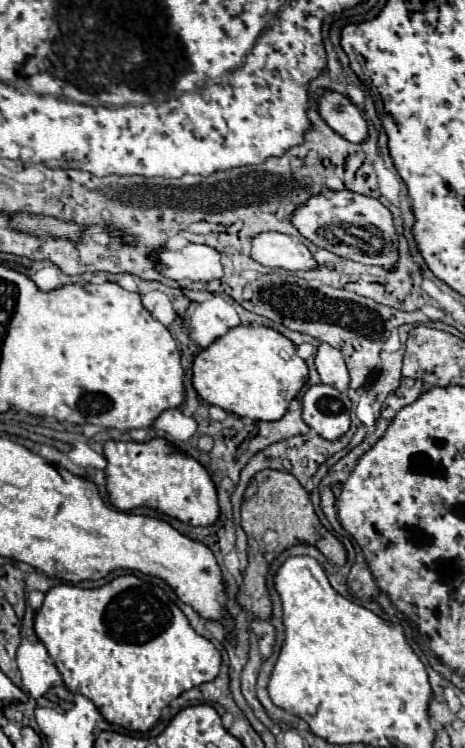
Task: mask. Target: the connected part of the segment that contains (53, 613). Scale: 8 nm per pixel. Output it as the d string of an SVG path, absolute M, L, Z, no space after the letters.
M133 574L117 576L113 582L101 586L101 588L77 588L77 586L67 586L67 584L61 584L61 586L51 588L45 594L45 600L43 600L41 608L35 614L35 634L45 644L49 656L55 660L55 666L61 672L65 686L71 692L85 694L97 706L97 710L101 712L101 716L107 722L117 724L117 726L121 726L125 730L131 730L131 732L149 732L157 724L157 720L161 716L161 710L165 706L169 706L169 702L173 698L177 698L181 692L185 692L185 690L189 690L193 686L199 686L199 684L205 684L205 682L215 680L217 674L219 674L219 668L221 668L221 654L217 652L217 648L207 638L195 634L195 630L189 626L185 614L169 598L169 594L155 580L151 580L151 578L139 578L139 576L133 576Z

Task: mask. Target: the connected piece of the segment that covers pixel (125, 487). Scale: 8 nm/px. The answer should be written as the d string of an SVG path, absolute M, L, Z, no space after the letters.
M153 438L149 442L109 440L103 454L107 458L107 492L117 510L149 506L191 526L211 526L219 518L217 490L205 466L185 452L171 448L165 438Z

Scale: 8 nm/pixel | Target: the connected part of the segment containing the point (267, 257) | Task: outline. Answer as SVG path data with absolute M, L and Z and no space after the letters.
M263 232L251 238L251 258L263 266L285 270L309 270L317 266L299 240L279 232Z

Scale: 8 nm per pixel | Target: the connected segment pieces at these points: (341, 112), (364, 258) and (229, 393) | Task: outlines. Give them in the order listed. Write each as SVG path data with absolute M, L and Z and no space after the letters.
M327 90L317 98L317 112L345 140L357 144L367 138L367 122L361 118L357 106L353 106L347 96Z
M323 190L323 194L313 194L297 206L289 222L303 238L341 258L385 268L393 268L397 262L397 234L391 212L375 198L349 190Z
M235 326L195 356L191 382L205 402L235 416L279 420L307 382L307 364L295 354L295 344L273 328Z

